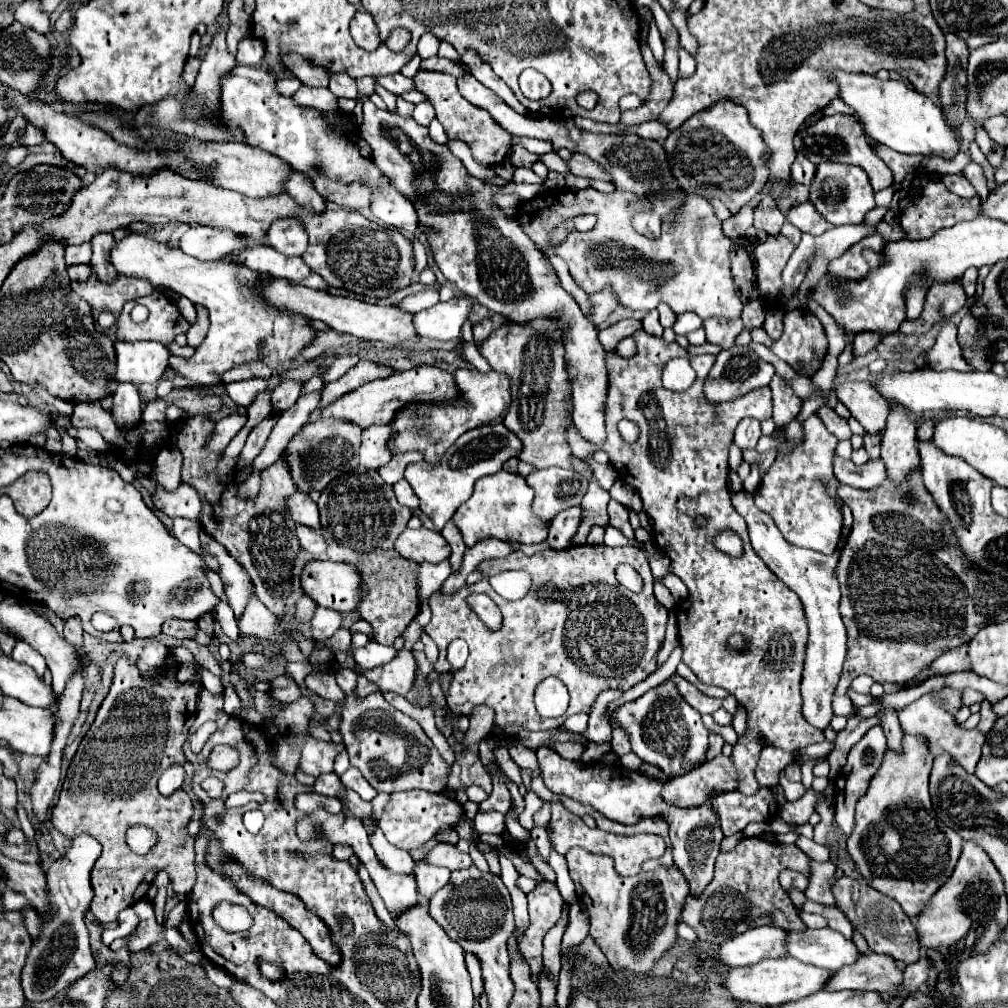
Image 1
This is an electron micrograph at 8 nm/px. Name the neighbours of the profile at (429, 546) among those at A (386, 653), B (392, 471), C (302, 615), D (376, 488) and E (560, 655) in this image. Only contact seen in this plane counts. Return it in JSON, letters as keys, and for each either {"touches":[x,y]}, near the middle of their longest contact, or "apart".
{"A":"apart","B":"apart","C":"apart","D":{"touches":[399,554]},"E":"apart"}

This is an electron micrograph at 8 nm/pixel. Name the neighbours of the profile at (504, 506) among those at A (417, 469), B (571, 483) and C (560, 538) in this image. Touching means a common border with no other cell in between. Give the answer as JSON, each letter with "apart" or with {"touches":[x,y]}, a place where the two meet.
{"A":{"touches":[473,488]},"B":{"touches":[532,502]},"C":{"touches":[548,531]}}

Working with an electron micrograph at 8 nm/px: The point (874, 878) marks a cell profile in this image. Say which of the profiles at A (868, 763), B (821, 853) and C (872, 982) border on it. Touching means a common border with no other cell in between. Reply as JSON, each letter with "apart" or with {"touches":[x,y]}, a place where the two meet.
{"A":{"touches":[865,793]},"B":"apart","C":"apart"}

